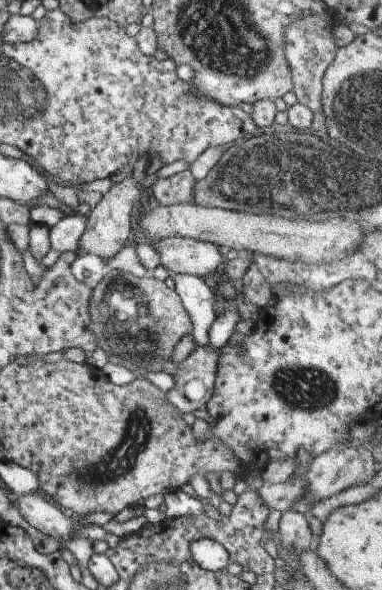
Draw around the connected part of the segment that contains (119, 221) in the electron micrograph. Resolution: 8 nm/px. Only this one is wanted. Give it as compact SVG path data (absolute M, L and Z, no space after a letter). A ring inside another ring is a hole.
M133 177L113 185L111 190L95 205L95 208L91 210L90 215L87 217L85 231L80 237L75 253L79 256L95 254L107 261L128 242L131 242L129 237L129 233L131 233L131 213L133 213L133 205L139 199L143 199L141 189L143 188L140 187L140 182L137 182Z

